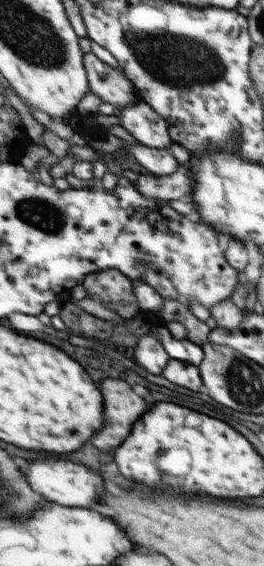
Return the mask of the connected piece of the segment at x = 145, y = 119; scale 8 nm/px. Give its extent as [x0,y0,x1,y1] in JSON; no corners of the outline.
[115,100,172,149]

